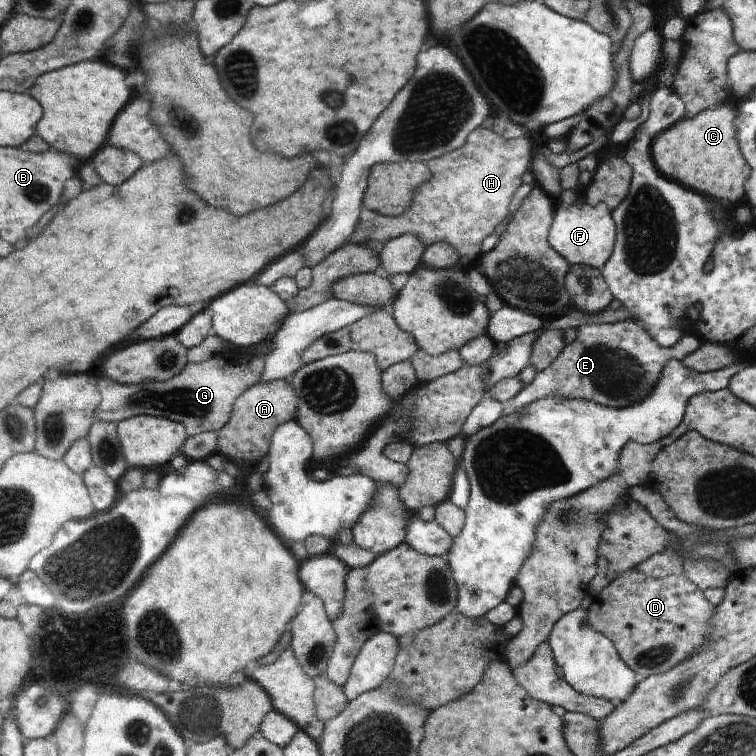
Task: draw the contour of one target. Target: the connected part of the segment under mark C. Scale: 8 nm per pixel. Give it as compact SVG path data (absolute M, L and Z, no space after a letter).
M723 104L713 109L702 110L694 118L686 118L682 122L678 122L678 126L674 126L674 130L664 130L662 134L658 134L658 142L654 142L656 162L662 166L664 172L672 172L670 158L674 156L674 150L680 152L682 156L688 150L688 162L690 164L702 164L702 186L700 186L698 194L702 194L702 188L704 188L704 194L714 198L714 200L720 200L724 204L738 204L744 198L744 182L749 180L752 170L748 168L748 162L742 158L742 154L738 150L738 144L736 144L738 130L734 128L734 118L736 118L734 110L728 108L728 104Z

